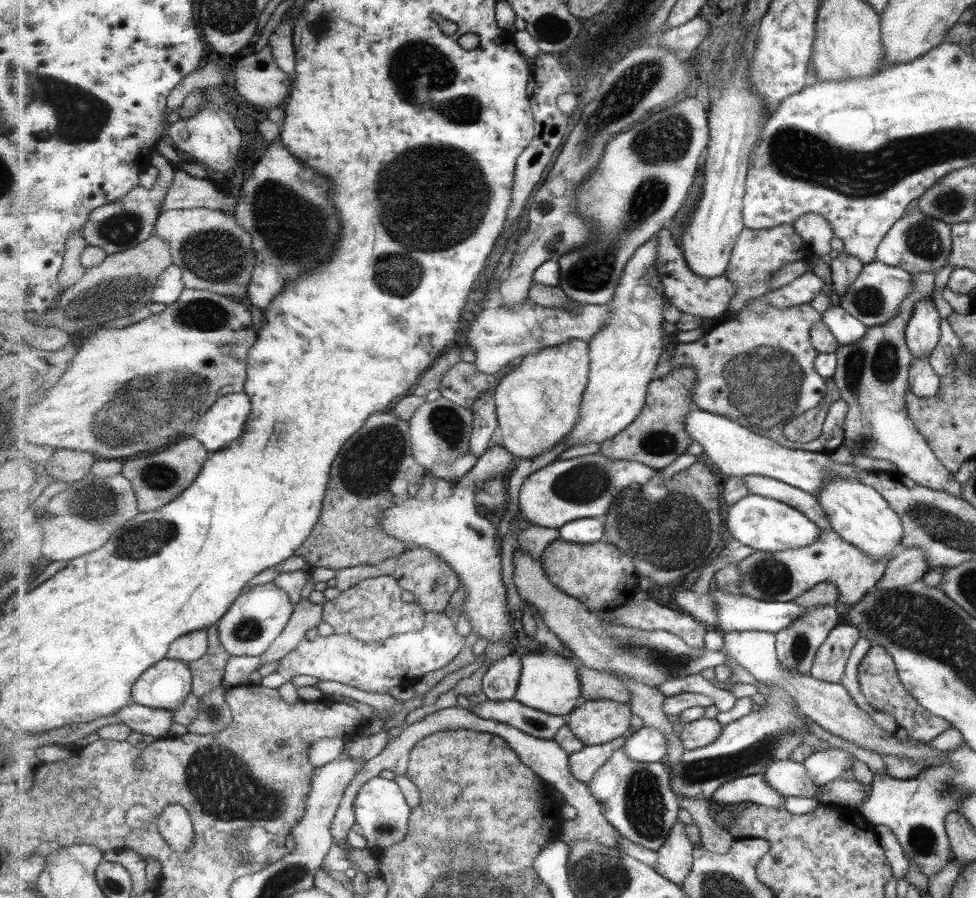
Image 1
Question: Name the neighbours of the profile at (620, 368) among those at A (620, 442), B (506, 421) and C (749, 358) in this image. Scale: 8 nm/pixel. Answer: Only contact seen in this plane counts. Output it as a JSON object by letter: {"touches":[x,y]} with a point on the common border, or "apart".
{"A":{"touches":[638,415]},"B":{"touches":[585,392]},"C":{"touches":[659,361]}}

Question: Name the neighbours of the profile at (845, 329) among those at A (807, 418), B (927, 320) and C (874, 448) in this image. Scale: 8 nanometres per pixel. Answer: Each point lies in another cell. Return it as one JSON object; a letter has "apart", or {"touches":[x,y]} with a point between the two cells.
{"A":"apart","B":"apart","C":{"touches":[856,341]}}

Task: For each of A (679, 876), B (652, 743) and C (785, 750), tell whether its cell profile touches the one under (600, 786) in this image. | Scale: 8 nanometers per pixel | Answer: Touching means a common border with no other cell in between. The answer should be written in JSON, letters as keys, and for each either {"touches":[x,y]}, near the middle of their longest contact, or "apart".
{"A":{"touches":[669,834]},"B":{"touches":[636,759]},"C":{"touches":[670,783]}}

